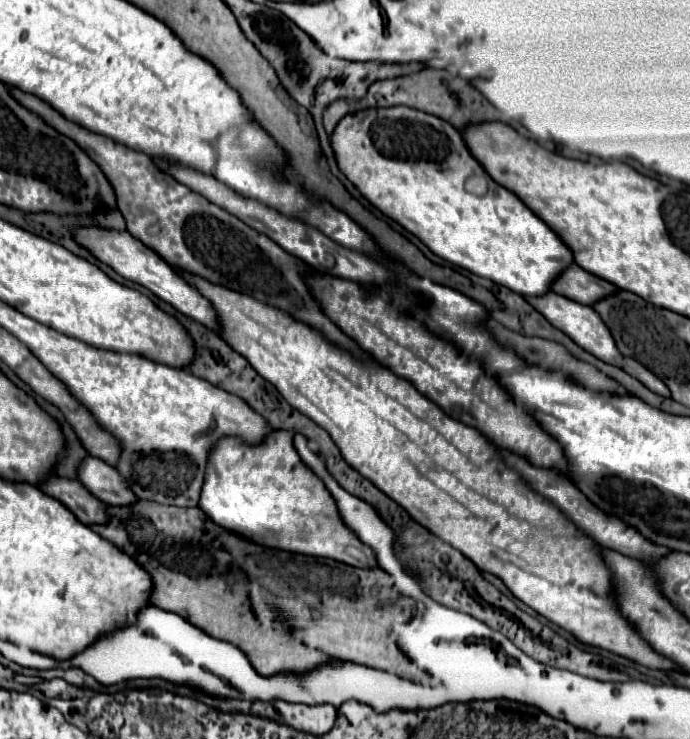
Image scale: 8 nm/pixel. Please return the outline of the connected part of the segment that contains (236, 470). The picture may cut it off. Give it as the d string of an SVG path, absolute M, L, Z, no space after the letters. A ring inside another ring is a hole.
M273 431L261 445L247 445L241 439L223 437L211 451L199 507L213 523L253 543L311 557L329 557L351 567L377 567L373 549L365 545L343 523L333 495L327 491L323 481L319 481L319 477L297 457L297 451L293 447L293 435L287 431Z

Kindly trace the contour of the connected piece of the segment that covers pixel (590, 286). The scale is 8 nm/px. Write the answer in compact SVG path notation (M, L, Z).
M571 263L551 283L551 291L559 293L567 299L573 299L577 303L591 305L591 303L595 303L595 299L603 299L603 295L611 295L611 291L615 291L615 285L611 285L611 283L603 281L601 277Z

